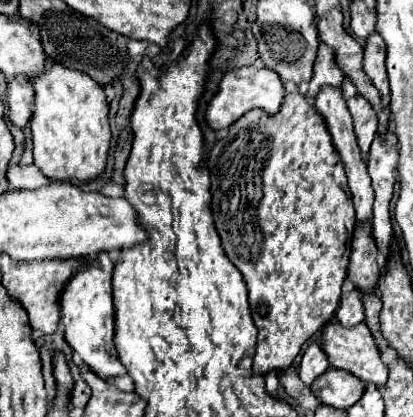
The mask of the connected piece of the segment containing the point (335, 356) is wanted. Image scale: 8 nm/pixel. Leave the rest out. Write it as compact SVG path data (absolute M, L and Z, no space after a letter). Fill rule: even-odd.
M331 323L323 329L323 339L321 339L321 347L327 353L327 359L333 367L337 369L345 369L353 375L357 375L363 383L373 383L377 387L383 387L387 383L389 377L389 367L383 363L381 359L381 351L369 331L369 327L365 323L359 323L351 329L339 325L339 323Z

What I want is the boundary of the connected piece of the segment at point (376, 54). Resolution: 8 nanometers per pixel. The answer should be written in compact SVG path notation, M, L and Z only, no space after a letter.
M373 33L373 37L367 39L365 45L365 57L363 57L363 71L373 81L373 85L381 91L381 97L385 105L389 103L389 81L387 81L387 69L385 69L385 41L379 33Z

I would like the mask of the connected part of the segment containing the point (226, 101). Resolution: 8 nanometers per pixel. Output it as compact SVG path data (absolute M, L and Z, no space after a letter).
M253 65L241 67L241 69L233 69L233 71L227 71L225 77L221 79L221 89L211 99L211 103L207 107L207 113L205 113L205 119L207 119L207 125L211 129L215 129L215 131L227 129L239 117L243 117L243 113L247 113L251 109L261 109L267 115L275 115L281 109L283 97L285 97L285 87L283 87L281 77L275 71L271 71L267 67L259 67L257 69Z

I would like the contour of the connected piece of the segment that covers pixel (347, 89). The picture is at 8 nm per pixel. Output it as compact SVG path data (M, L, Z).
M343 81L341 89L343 89L343 97L349 105L351 117L353 117L353 127L355 127L355 135L359 141L361 157L367 163L369 161L369 145L373 143L375 133L377 133L377 115L373 113L373 107L357 93L357 89L353 89L351 81Z

